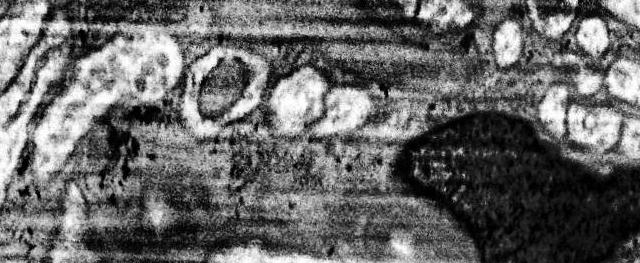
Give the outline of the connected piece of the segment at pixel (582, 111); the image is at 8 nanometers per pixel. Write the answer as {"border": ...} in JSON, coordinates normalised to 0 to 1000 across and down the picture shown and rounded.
{"border":[[[894,392],[888,407],[884,536],[906,567],[950,574],[969,529],[972,452],[975,437],[956,399]]]}

